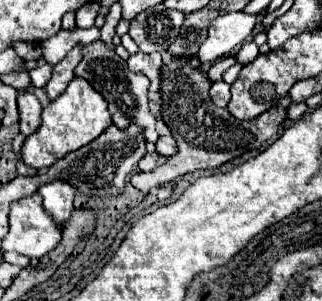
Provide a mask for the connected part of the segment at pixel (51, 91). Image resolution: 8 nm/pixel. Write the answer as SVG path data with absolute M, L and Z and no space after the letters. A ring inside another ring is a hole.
M74 46L74 48L68 52L68 56L54 66L52 78L50 78L48 84L44 86L48 100L56 100L56 98L66 90L68 82L74 78L74 68L76 68L76 64L80 62L80 48L82 48L82 46Z

